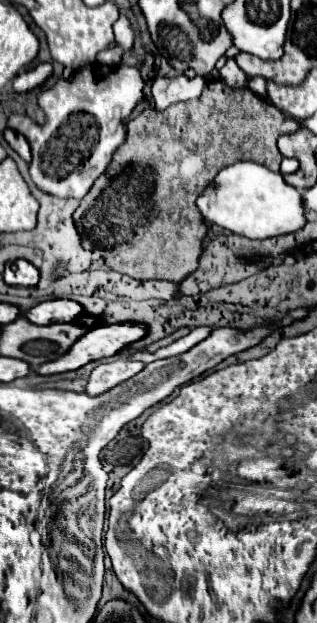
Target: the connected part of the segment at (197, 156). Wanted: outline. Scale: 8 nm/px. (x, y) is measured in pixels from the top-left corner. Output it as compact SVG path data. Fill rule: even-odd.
M218 78L208 80L202 96L196 100L178 102L166 110L146 108L140 116L128 122L126 142L116 150L108 170L94 182L88 196L82 198L80 208L74 212L82 246L86 250L100 250L104 262L112 270L134 280L180 282L184 274L196 270L202 238L206 236L206 224L196 210L196 194L204 190L204 184L208 184L220 168L238 160L252 160L280 172L282 154L276 148L276 140L294 130L300 130L300 124L294 118L288 118L252 90L230 88ZM136 170L142 176L134 176Z

